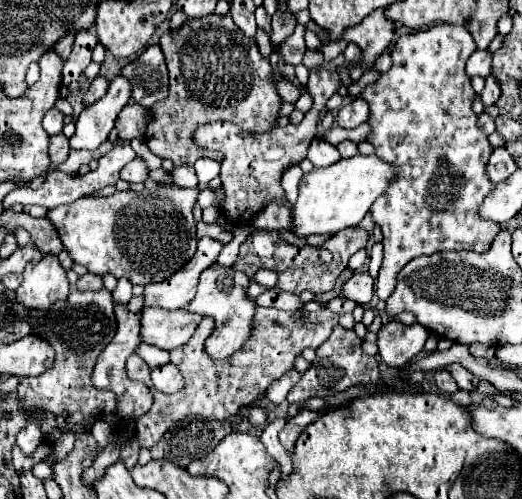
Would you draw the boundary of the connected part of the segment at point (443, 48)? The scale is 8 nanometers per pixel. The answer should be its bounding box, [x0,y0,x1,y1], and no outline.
[363,24,501,300]

